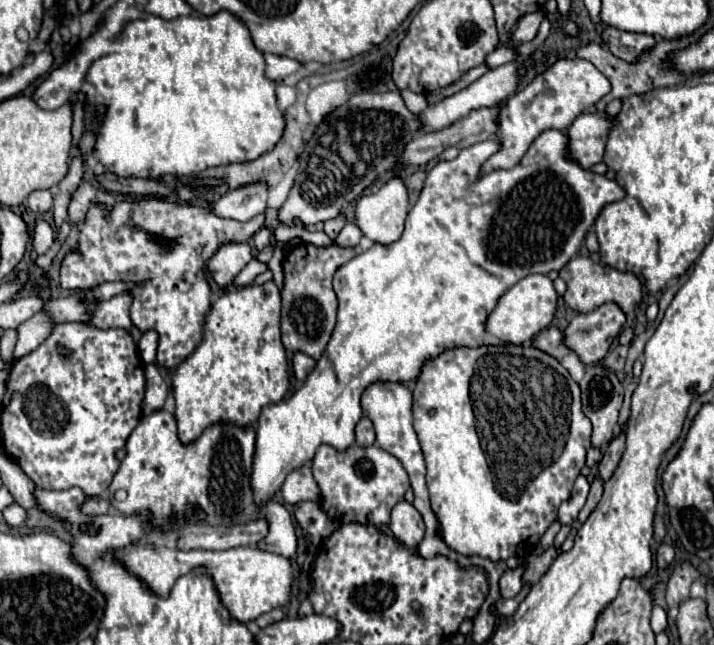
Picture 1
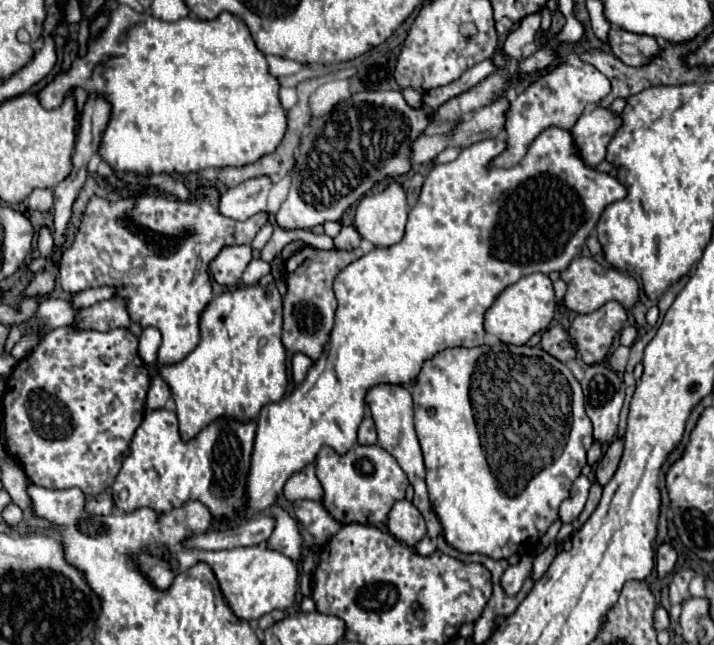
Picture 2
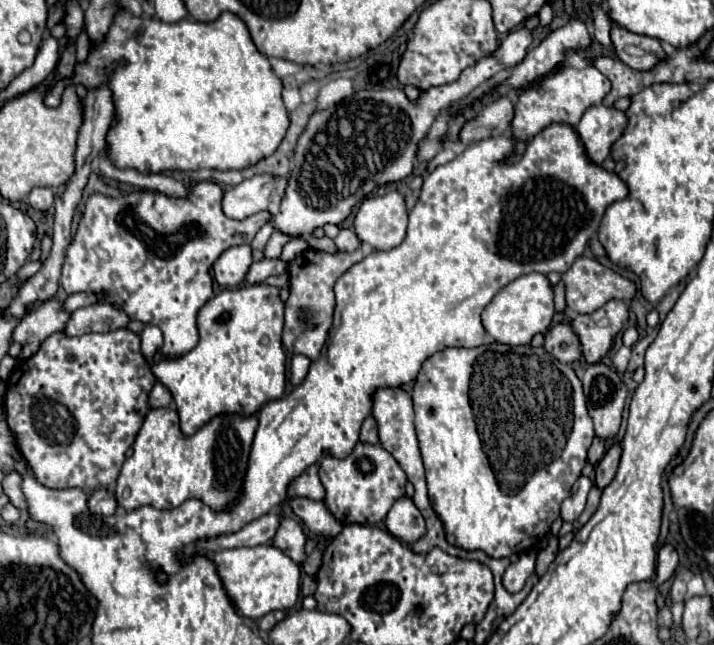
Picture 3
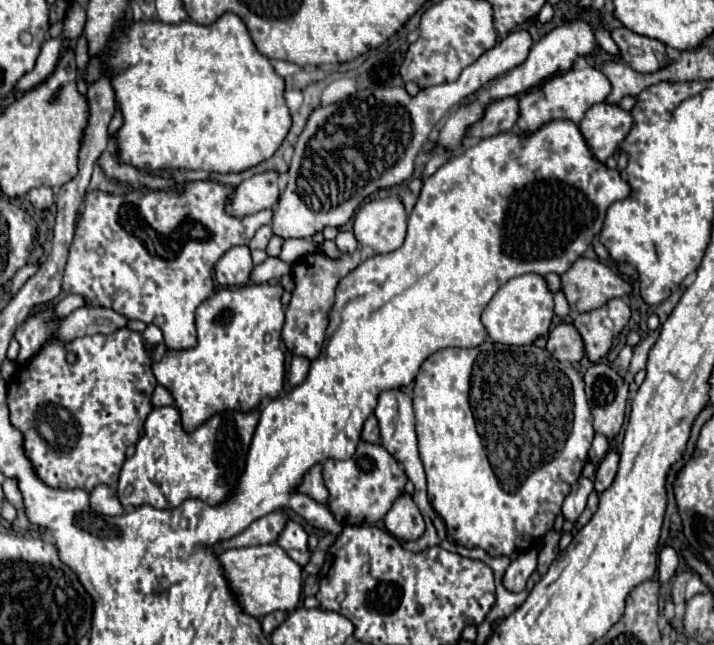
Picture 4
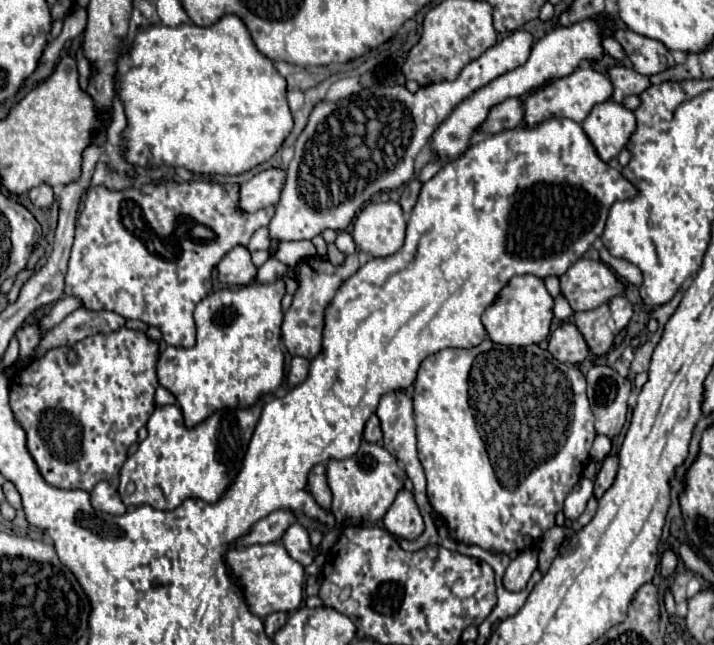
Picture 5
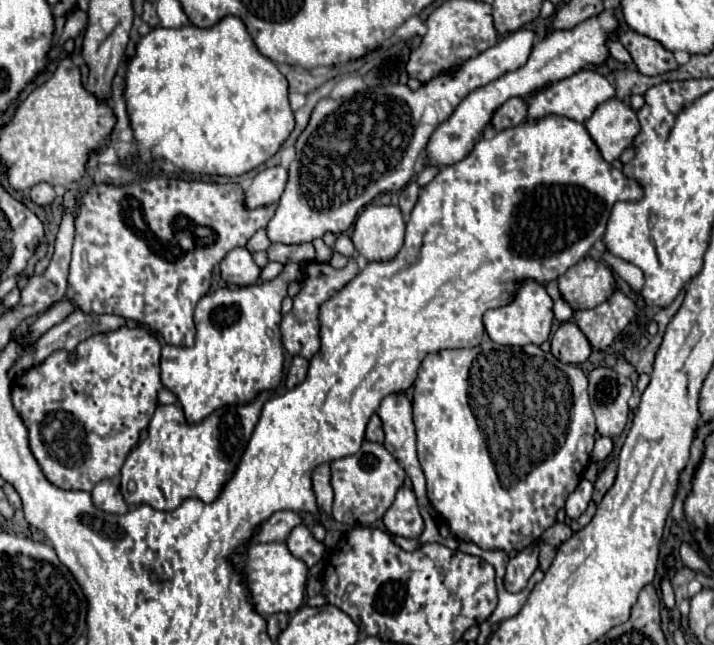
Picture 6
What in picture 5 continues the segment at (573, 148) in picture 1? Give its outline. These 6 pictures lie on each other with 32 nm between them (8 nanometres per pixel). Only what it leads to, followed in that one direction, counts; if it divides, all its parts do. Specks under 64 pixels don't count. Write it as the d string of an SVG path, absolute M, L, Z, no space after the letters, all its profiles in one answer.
M608 100L594 106L590 116L582 122L582 128L598 156L604 162L610 162L626 148L632 132L636 132L636 116L624 104Z

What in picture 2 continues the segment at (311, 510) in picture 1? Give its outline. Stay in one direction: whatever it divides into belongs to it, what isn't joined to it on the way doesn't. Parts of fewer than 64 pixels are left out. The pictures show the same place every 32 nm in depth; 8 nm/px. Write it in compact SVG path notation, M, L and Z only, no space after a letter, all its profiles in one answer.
M296 500L292 506L298 520L316 538L316 544L326 544L342 528L332 516L328 516L322 501Z

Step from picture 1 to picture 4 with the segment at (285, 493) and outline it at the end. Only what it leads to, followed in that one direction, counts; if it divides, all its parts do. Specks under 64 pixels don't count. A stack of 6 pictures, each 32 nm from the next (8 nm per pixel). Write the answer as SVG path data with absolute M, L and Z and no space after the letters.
M316 464L306 472L304 482L300 486L300 492L308 494L310 498L314 498L316 502L320 502L324 506L328 504L328 488L326 488L324 478L322 478L322 464Z

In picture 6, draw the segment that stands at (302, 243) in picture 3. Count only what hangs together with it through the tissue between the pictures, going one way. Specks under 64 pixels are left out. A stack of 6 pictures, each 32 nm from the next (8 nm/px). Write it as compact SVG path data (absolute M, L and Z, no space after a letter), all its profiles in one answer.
M272 243L268 248L268 260L270 262L280 262L280 264L286 264L286 262L303 263L314 260L314 258L316 258L316 252L314 252L312 243L299 245Z

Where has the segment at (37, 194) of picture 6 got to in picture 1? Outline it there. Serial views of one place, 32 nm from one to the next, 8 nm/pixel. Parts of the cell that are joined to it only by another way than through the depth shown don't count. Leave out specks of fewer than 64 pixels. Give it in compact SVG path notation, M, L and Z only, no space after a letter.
M36 190L28 196L28 208L34 212L48 212L52 208L50 190Z

